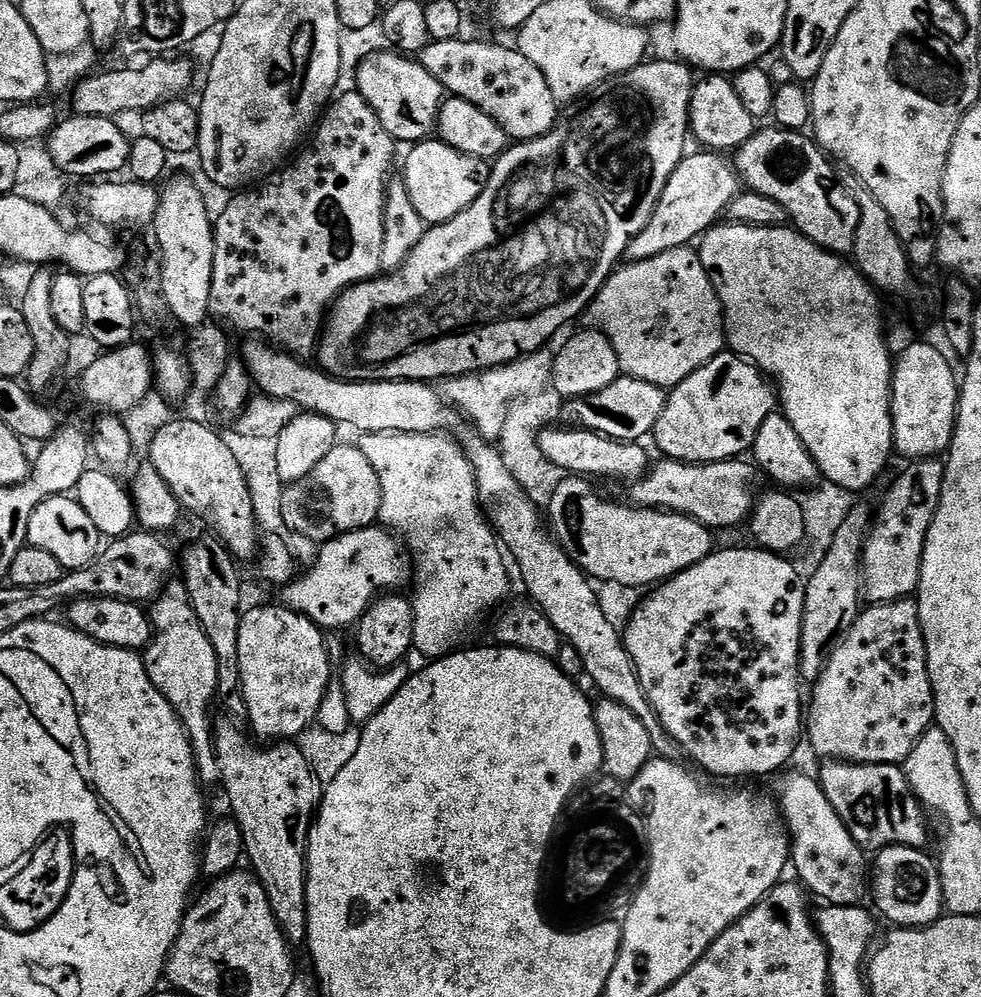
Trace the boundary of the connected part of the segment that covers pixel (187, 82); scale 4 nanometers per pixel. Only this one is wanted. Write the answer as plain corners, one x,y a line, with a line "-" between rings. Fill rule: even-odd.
152,58
145,68
124,68
121,72
100,72
88,74
71,89
72,109
77,116
111,116
120,118
123,112
137,112
143,114
149,108
163,104
165,100
175,100
185,95
184,91
192,84
192,64
180,58

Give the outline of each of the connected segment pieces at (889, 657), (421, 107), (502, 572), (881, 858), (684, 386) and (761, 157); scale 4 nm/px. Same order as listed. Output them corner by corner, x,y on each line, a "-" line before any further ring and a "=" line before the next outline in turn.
915,599
865,607
854,626
826,662
822,674
811,685
812,701
806,704
806,740
828,762
903,765
918,738
936,719
936,703
928,673
926,642
=
395,50
387,51
372,52
357,66
354,88
366,100
370,110
374,110
386,134
390,134
392,139
401,145
415,146
429,139
437,131
440,106
446,99
446,93
444,87
438,82
438,78
433,78
415,59
=
365,432
359,437
358,446
362,454
366,454
370,466
374,466
374,474
378,474
382,490
379,523
402,538
410,549
414,584
416,580
416,593
410,596
414,610
412,643
415,651
428,656
424,658
439,658
453,651
459,645
456,643
460,636
466,635
468,628
474,627
507,594
509,565
505,553
478,503
470,462
451,435
=
892,845
881,849
872,864
872,895
883,916
891,925
924,928
944,914
944,895
935,861
923,849
=
731,350
720,352
706,362
690,378
682,378
678,386
668,392
668,401
658,414
658,422
652,427
651,439
656,439
656,448
661,457
680,460
683,464
709,464
719,460
735,460
751,449
758,429
770,413
777,411
778,393
767,376
743,356
=
761,127
742,147
735,149
734,167
743,187
758,194
764,194
766,198
772,198
774,202
778,202
778,206
782,206
782,210
788,215
791,227
801,232
810,242
814,242
820,248
825,248
827,252
851,253
856,241
860,211
847,187
842,180
840,184
839,178
836,177
836,172
832,169
833,161
829,159
815,139
809,138
803,131
789,132
787,128
771,127

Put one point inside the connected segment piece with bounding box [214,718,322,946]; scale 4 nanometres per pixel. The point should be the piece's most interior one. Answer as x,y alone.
274,792

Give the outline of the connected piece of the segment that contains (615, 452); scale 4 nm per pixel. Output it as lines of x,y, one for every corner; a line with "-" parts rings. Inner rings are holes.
563,426
564,428
545,427
539,433
538,439
542,453
560,466
562,470
573,476
593,478
592,476
605,476
608,480
628,480
635,482
648,473
650,459
643,443
631,444
625,440
612,440
609,436
600,436
589,428
579,426

